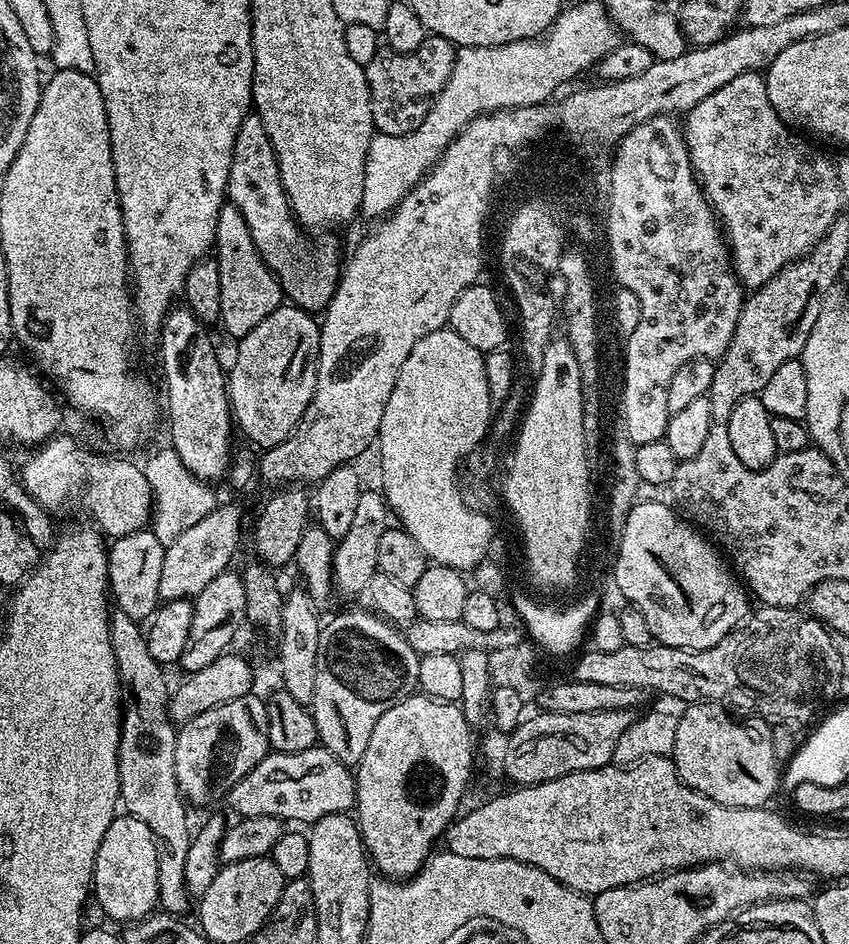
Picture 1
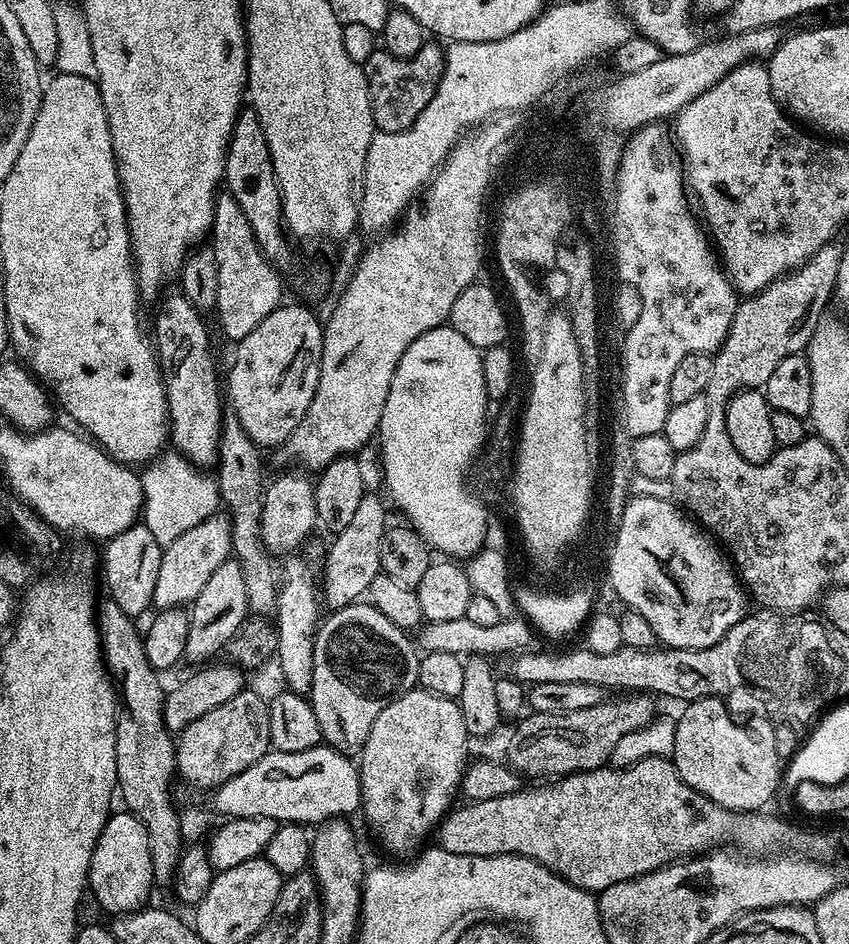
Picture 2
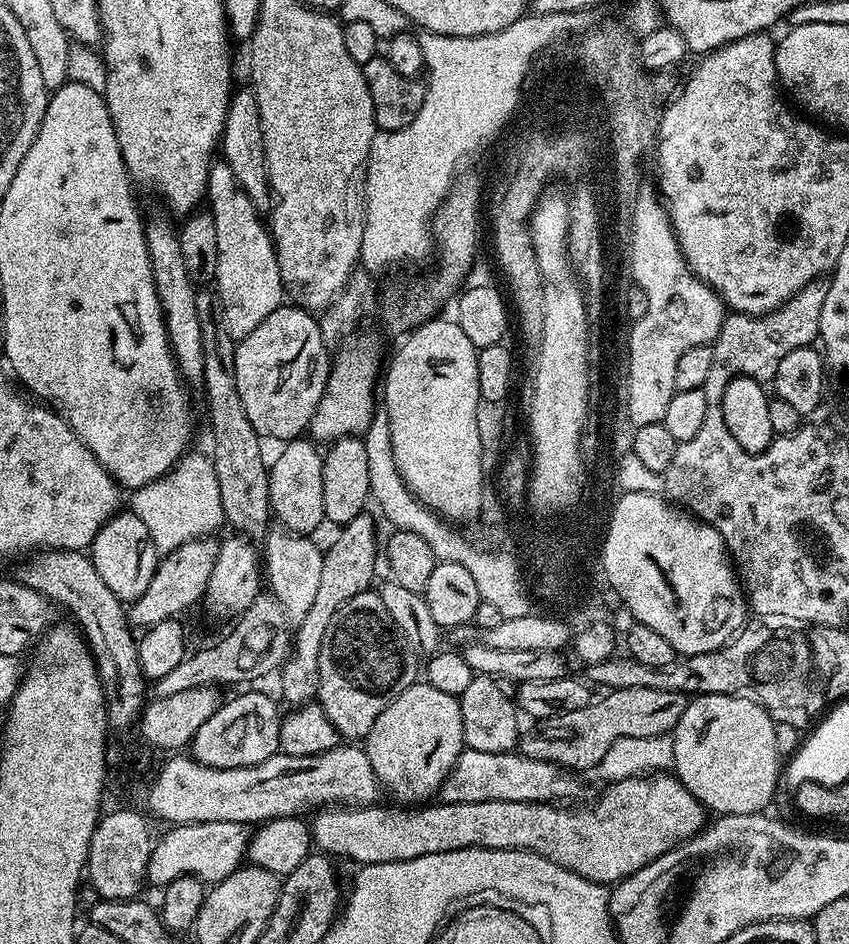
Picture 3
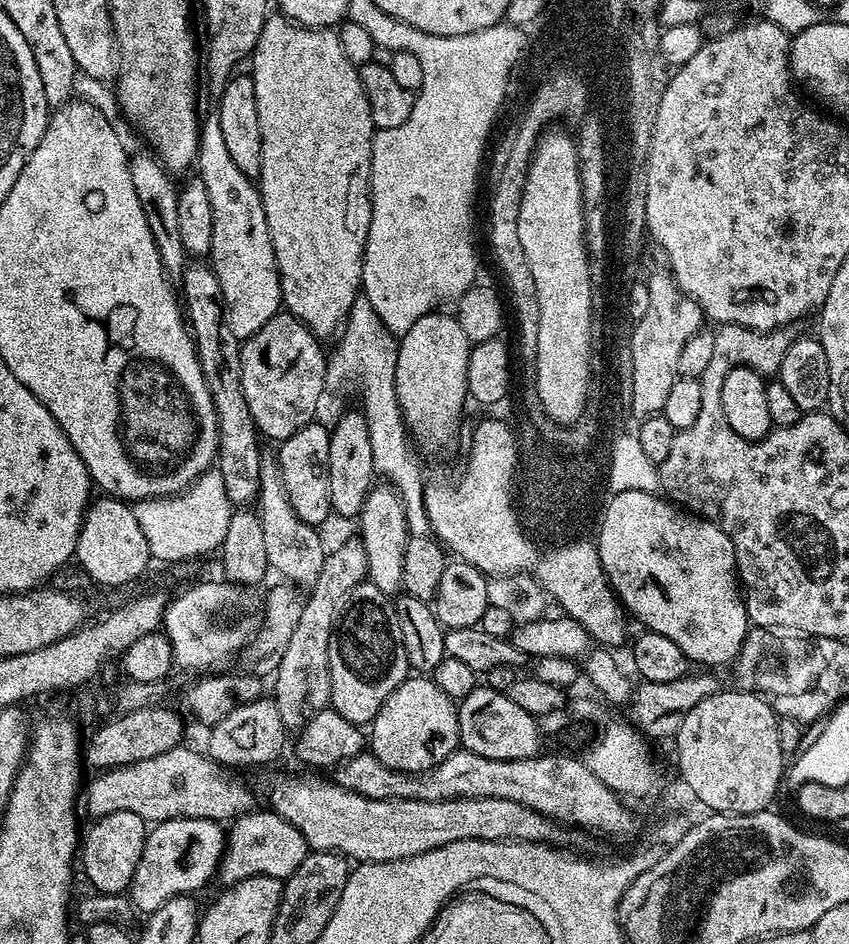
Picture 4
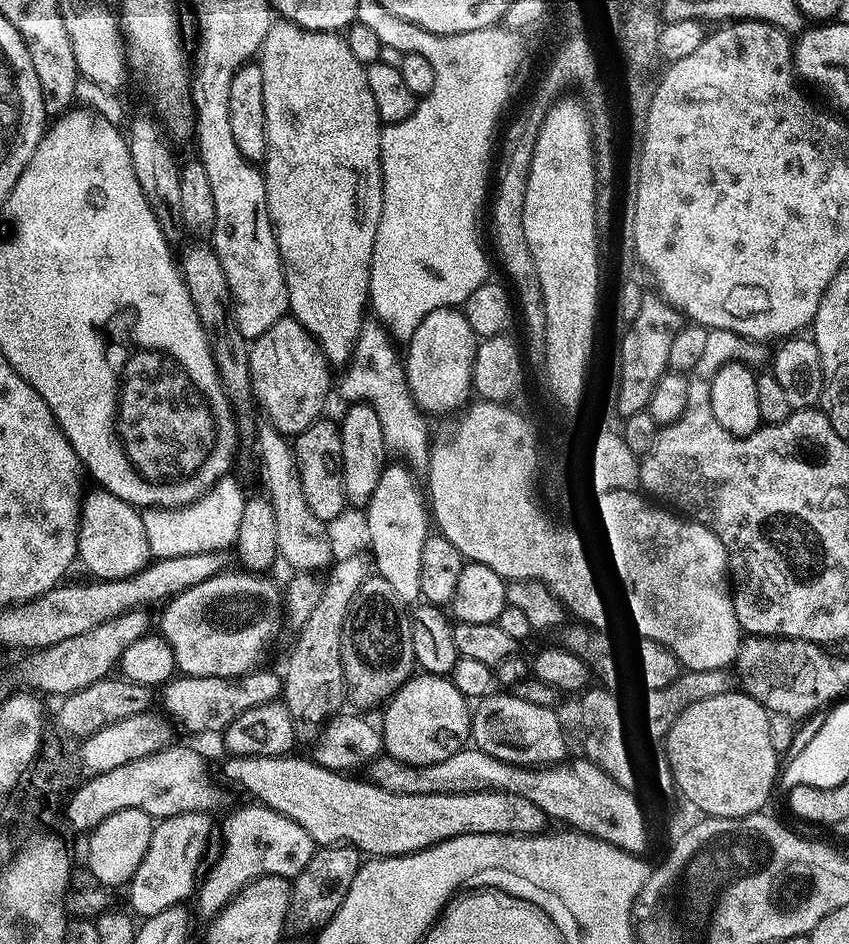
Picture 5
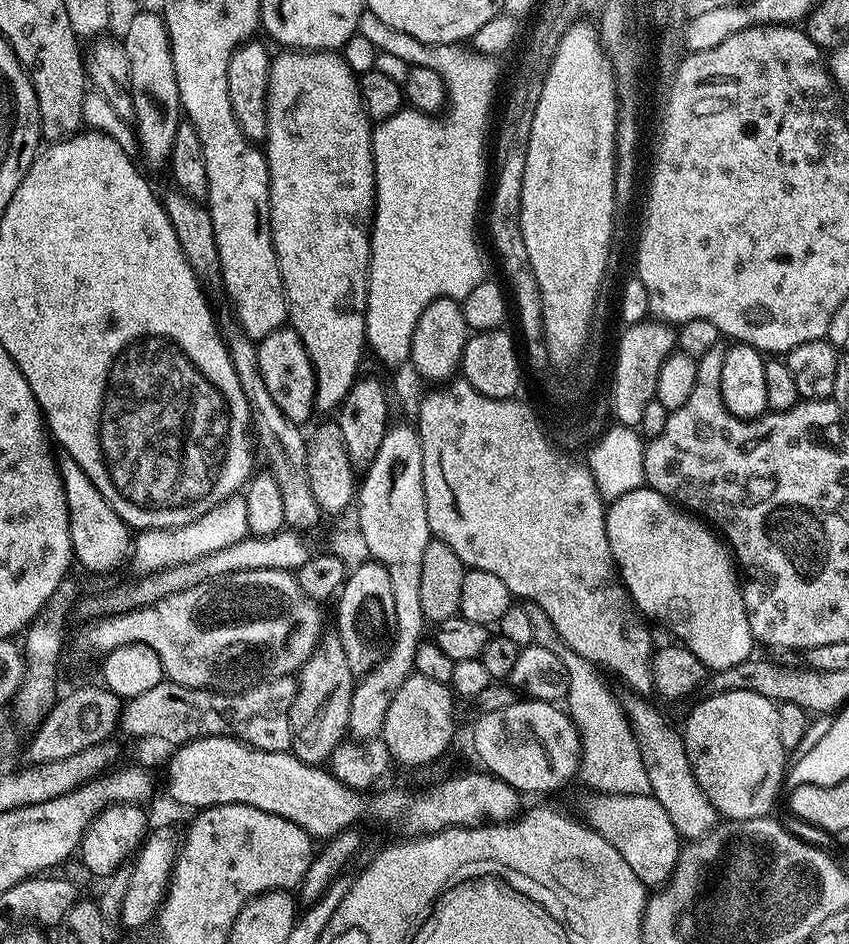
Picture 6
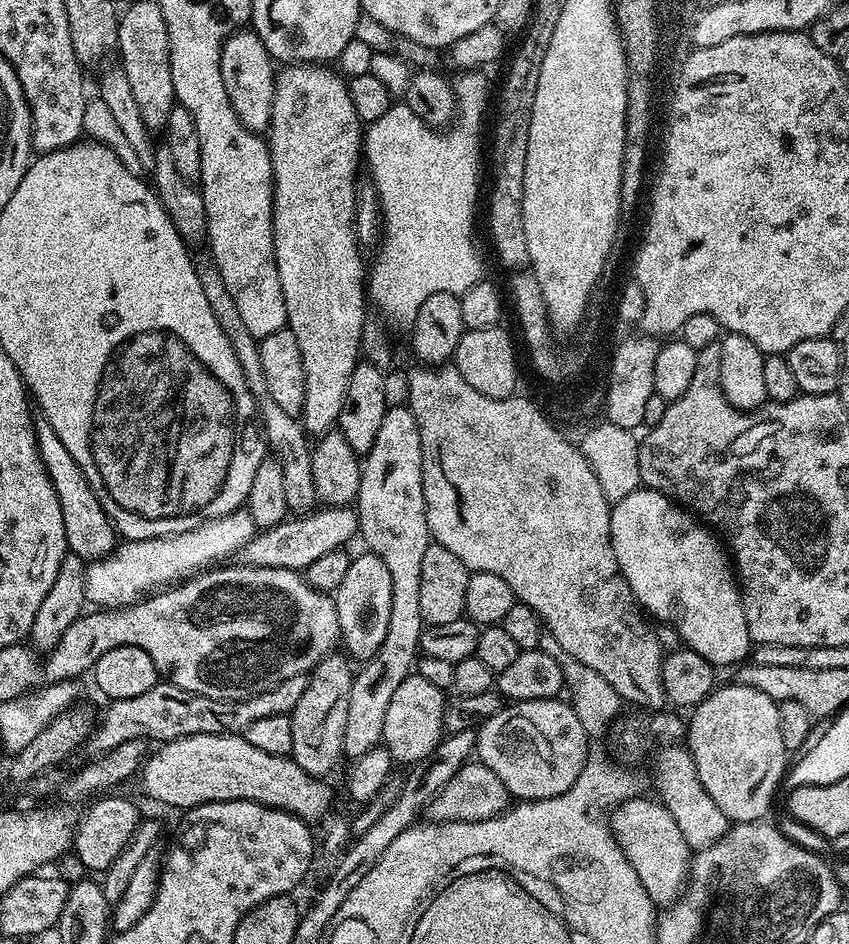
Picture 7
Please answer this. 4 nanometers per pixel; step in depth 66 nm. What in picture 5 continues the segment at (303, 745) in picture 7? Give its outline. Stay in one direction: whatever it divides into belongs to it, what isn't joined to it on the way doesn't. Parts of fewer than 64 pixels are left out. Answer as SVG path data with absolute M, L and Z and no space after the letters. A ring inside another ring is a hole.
M350 555L337 559L331 565L336 576L326 576L322 598L318 606L310 610L310 618L299 625L296 645L288 656L288 665L282 668L282 702L288 708L297 741L315 741L321 729L341 711L340 703L346 700L340 639L352 596L360 582L370 576L370 568L368 572L367 566L360 560L359 555ZM308 684L317 684L320 688L311 688Z

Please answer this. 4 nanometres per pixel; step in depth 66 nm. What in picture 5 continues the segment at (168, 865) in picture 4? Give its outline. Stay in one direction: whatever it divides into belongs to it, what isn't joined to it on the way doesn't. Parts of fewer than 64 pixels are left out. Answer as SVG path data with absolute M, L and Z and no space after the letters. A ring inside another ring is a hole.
M183 812L177 816L163 817L153 827L150 846L126 888L128 900L132 903L131 911L137 917L162 914L162 910L175 908L184 902L191 892L193 895L198 882L196 870L212 836L210 817L208 812Z

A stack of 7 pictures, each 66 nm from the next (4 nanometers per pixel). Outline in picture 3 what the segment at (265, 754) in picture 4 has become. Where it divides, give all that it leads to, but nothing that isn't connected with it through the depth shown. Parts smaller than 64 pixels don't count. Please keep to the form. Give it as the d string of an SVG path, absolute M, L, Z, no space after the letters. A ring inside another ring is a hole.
M244 692L233 700L225 699L220 708L206 722L202 722L198 734L194 734L190 745L190 752L199 764L205 764L211 768L245 768L254 766L258 762L266 762L266 758L277 755L280 752L280 721L281 709L276 709L276 704L264 692Z

